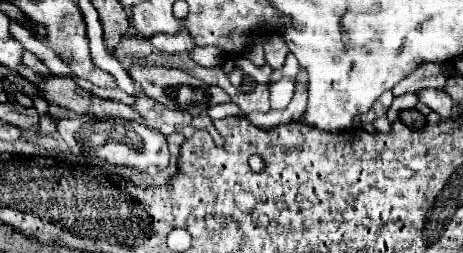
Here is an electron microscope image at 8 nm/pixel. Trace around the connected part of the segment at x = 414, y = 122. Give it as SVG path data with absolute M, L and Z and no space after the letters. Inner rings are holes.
M408 109L408 111L400 113L400 121L404 125L408 125L408 129L416 129L416 131L426 127L426 117L420 111L416 111L416 109Z

